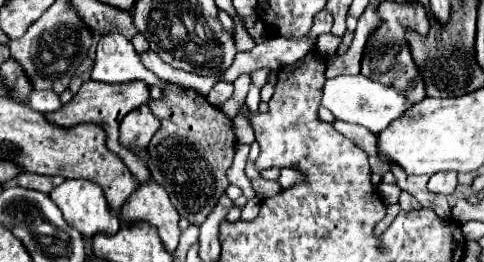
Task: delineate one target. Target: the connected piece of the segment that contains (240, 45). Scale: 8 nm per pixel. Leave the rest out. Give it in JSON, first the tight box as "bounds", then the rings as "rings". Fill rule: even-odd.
{"bounds":[233,19,255,52],"rings":[[[233,19],[234,21],[234,40],[236,44],[237,52],[250,51],[255,42],[246,32],[242,22],[239,19]]]}

